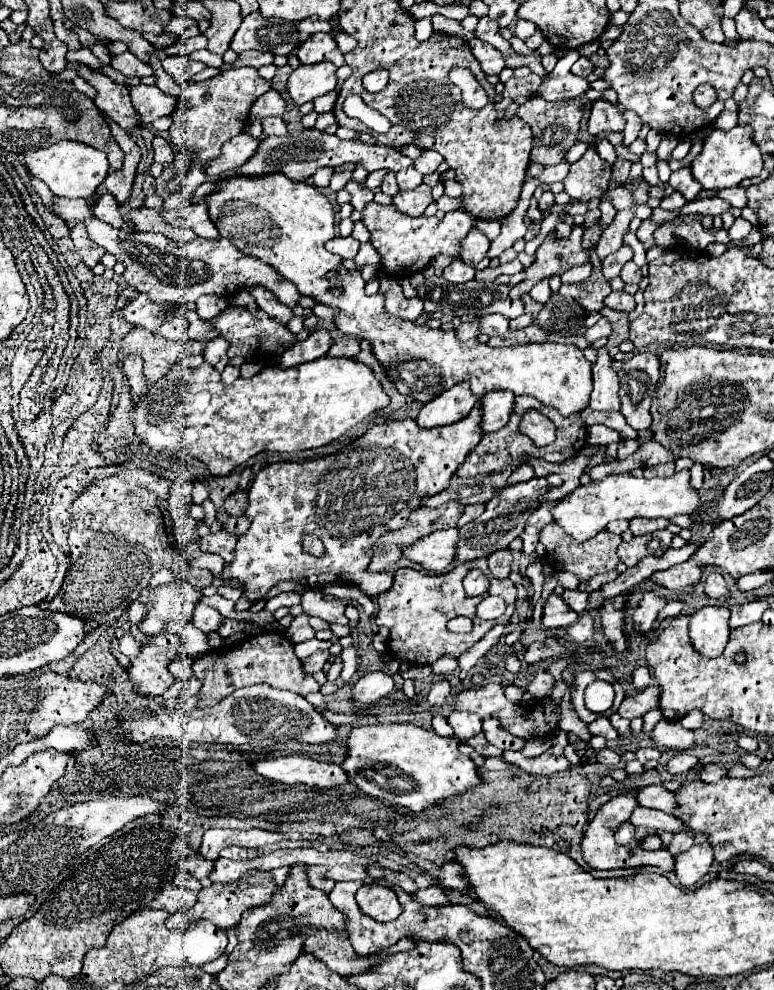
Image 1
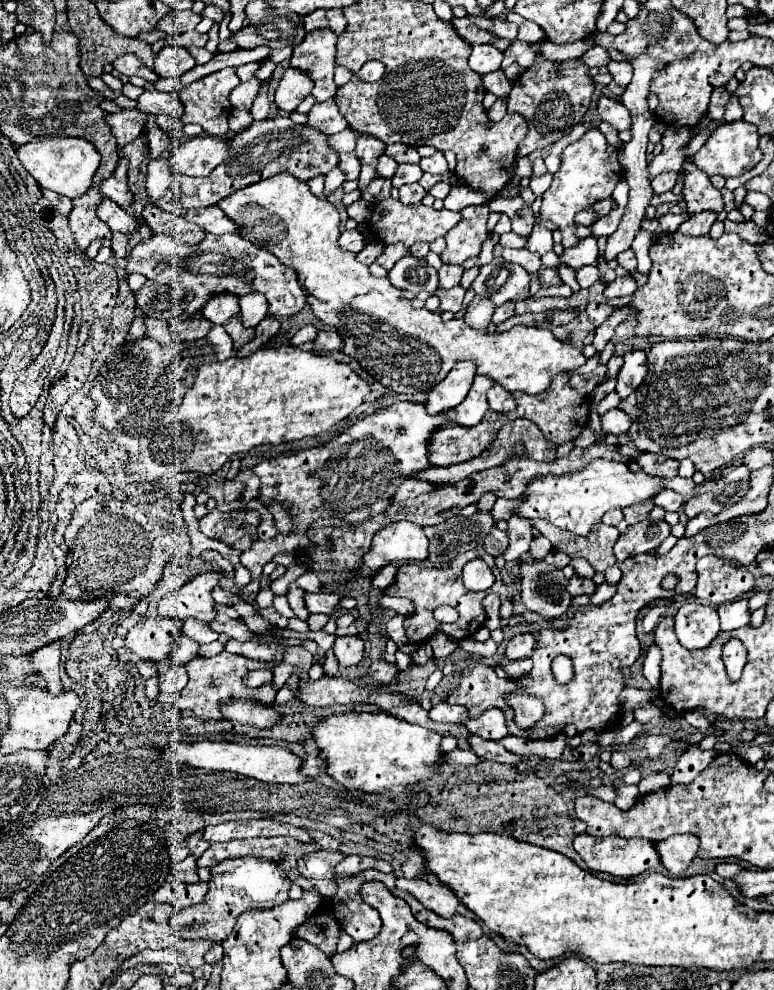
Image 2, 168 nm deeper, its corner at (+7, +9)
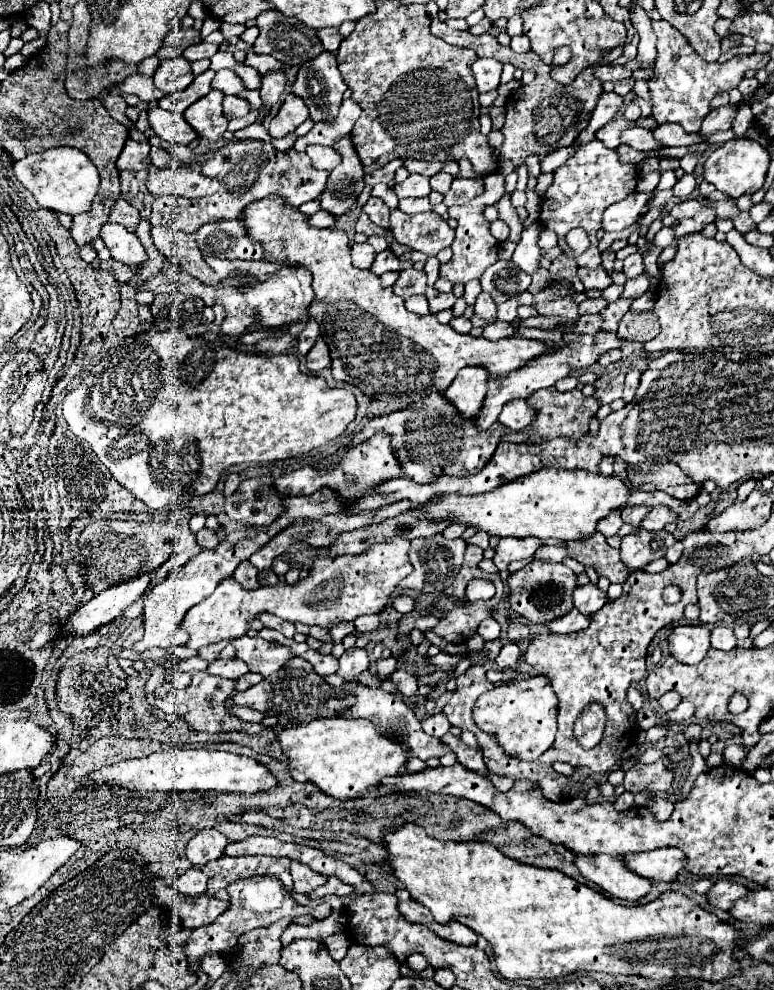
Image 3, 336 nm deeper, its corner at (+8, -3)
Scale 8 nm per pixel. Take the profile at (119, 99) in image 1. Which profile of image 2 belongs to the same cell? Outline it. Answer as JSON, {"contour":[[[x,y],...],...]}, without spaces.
{"contour":[[[123,109],[121,113],[107,115],[107,123],[117,139],[119,147],[125,147],[133,143],[145,129],[147,115],[141,113],[139,109]]]}

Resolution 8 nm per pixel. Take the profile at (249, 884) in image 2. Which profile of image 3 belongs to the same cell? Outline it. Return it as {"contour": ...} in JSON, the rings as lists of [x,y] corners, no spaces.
{"contour":[[[260,875],[260,877],[248,877],[248,879],[234,881],[232,885],[228,885],[228,895],[230,895],[228,909],[220,917],[216,917],[214,923],[192,929],[190,939],[184,943],[184,953],[188,957],[190,973],[200,969],[200,959],[206,957],[208,953],[228,953],[236,945],[238,937],[246,931],[252,931],[258,927],[268,927],[282,917],[298,917],[302,913],[308,913],[316,919],[324,919],[332,913],[332,909],[328,905],[326,905],[326,909],[322,909],[322,907],[310,909],[310,907],[298,905],[292,899],[292,895],[284,889],[284,885],[272,875]]]}

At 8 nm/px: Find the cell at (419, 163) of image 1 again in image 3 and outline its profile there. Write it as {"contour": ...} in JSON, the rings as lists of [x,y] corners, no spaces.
{"contour":[[[436,173],[436,177],[430,177],[430,185],[434,191],[438,193],[446,193],[450,189],[450,183],[452,183],[452,175],[448,173]]]}

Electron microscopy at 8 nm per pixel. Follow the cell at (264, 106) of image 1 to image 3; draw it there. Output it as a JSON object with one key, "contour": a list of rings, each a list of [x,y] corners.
{"contour":[[[224,97],[224,115],[228,119],[240,119],[250,113],[250,103],[242,97]]]}

